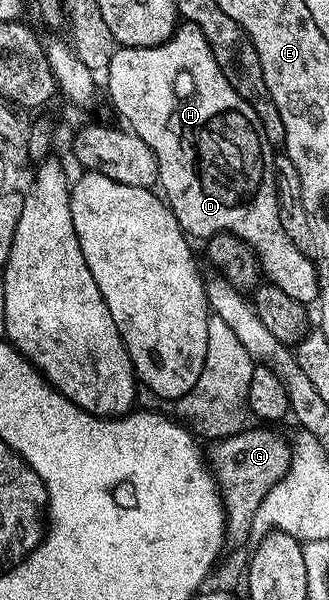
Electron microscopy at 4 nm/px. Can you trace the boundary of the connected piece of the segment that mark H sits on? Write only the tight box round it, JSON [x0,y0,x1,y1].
[104,21,268,195]

